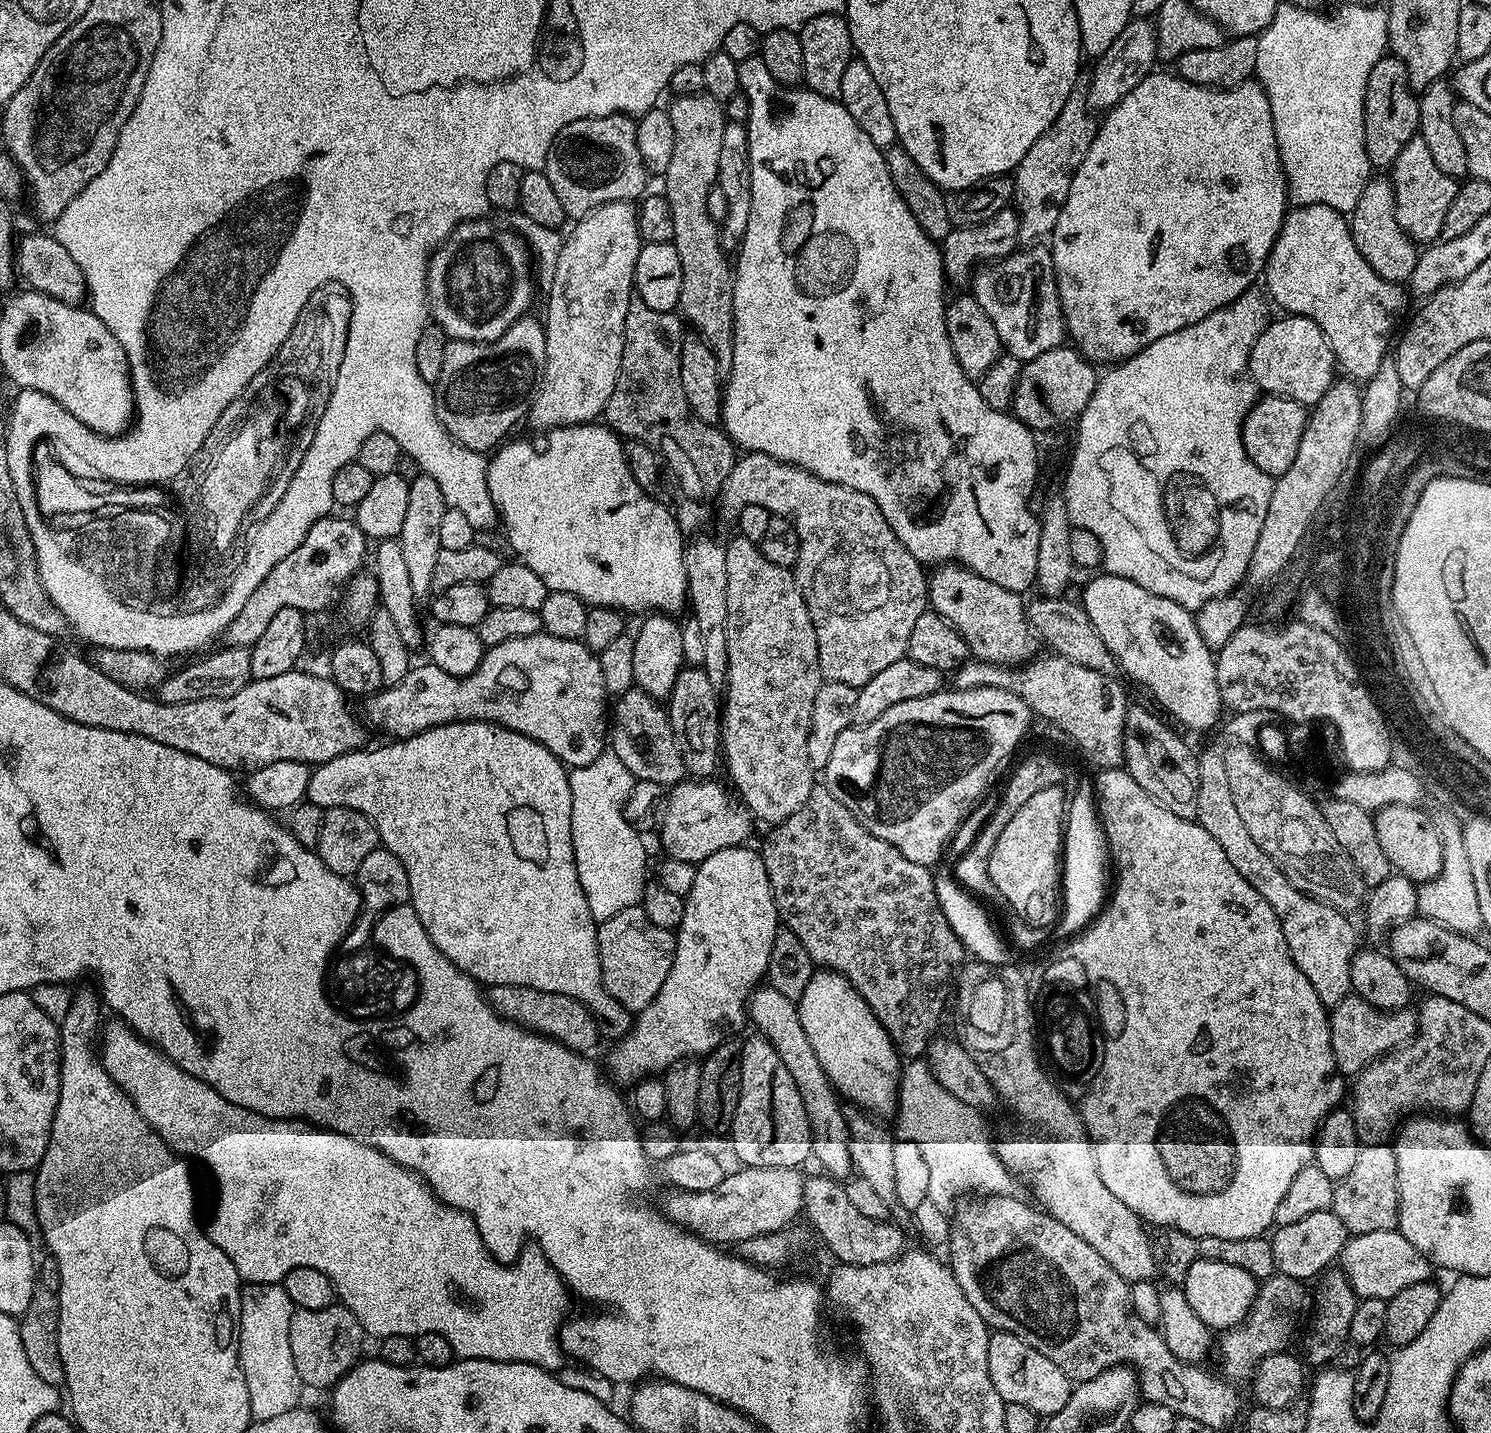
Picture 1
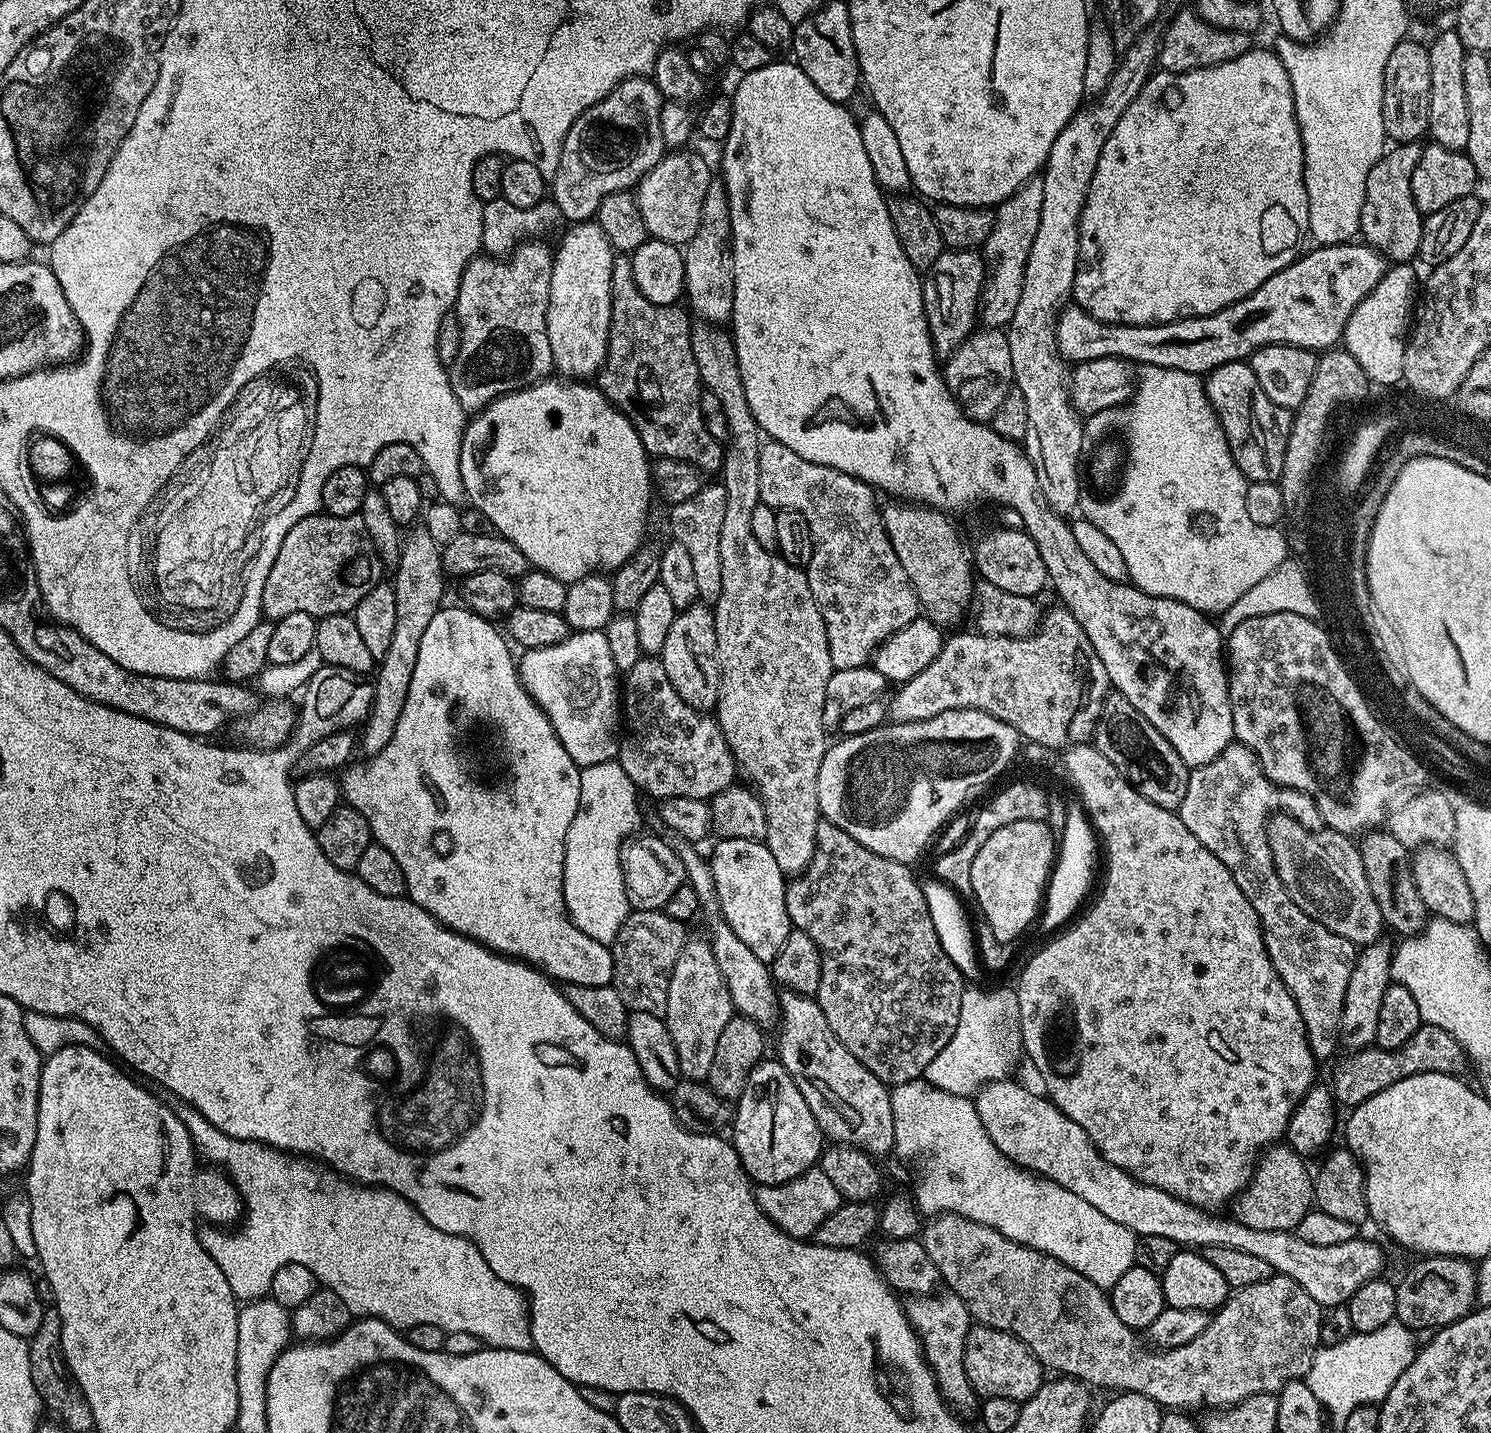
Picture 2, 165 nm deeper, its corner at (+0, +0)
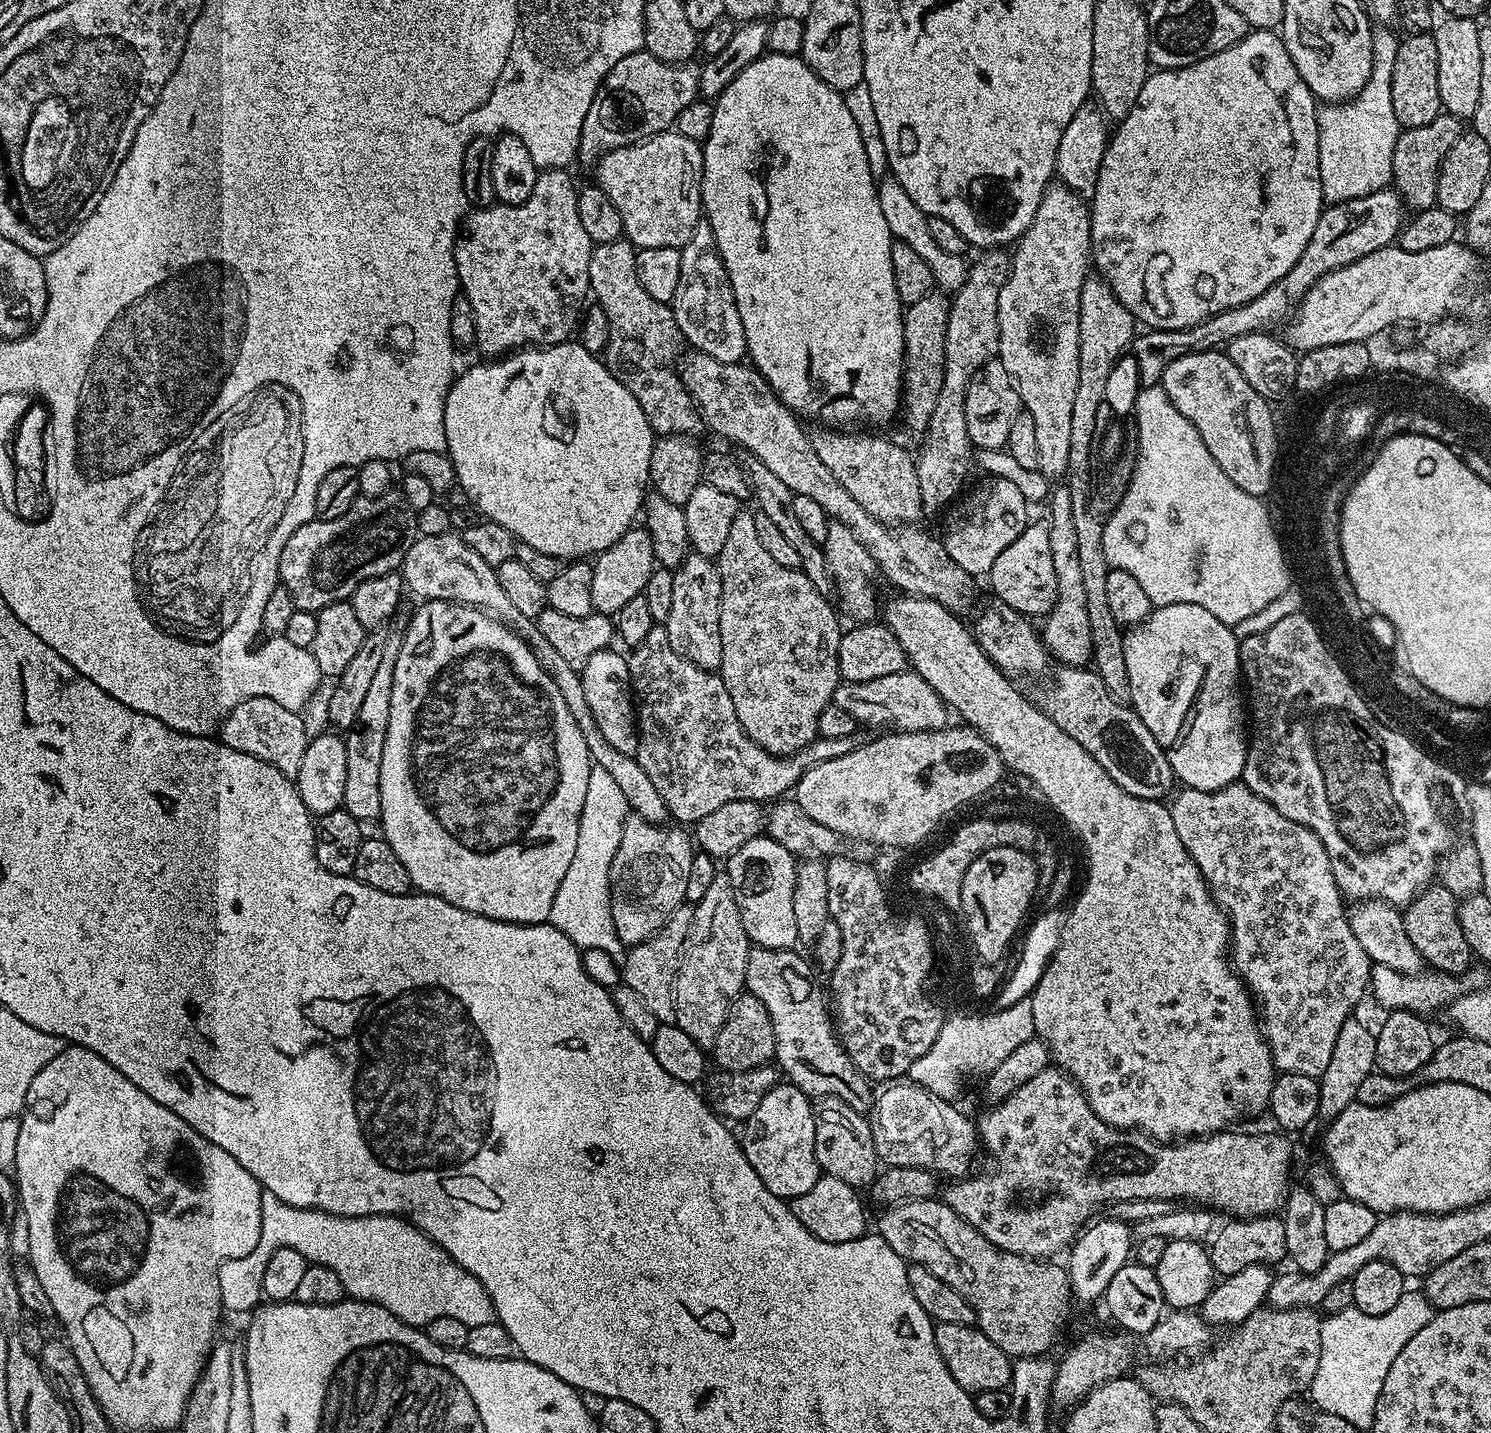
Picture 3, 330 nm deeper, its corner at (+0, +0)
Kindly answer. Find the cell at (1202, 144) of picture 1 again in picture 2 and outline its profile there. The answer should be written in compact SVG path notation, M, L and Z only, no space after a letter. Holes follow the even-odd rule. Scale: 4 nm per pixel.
M1253 50L1244 55L1242 60L1222 62L1219 68L1199 68L1190 70L1187 74L1153 74L1149 76L1146 90L1140 93L1139 100L1134 101L1131 108L1126 110L1122 118L1118 118L1118 126L1115 132L1110 134L1108 146L1102 150L1100 164L1094 170L1090 194L1084 200L1084 214L1082 217L1082 235L1080 237L1080 262L1076 266L1076 282L1074 285L1074 303L1083 308L1087 316L1093 316L1101 322L1114 322L1115 324L1169 324L1186 316L1209 316L1220 308L1233 304L1235 300L1246 298L1262 282L1266 282L1268 276L1278 274L1286 265L1297 259L1296 247L1300 244L1300 235L1307 233L1310 228L1308 218L1308 195L1306 194L1306 182L1302 178L1302 153L1300 151L1300 131L1298 130L1298 118L1292 110L1292 87L1290 86L1290 74L1282 66L1275 51L1259 52Z

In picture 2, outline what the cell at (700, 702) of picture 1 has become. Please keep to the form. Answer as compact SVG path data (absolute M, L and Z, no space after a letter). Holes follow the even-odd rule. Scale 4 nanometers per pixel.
M697 602L681 608L670 626L670 634L658 654L666 670L666 678L678 690L678 694L692 708L715 709L720 700L720 667L716 657L715 611L707 603Z

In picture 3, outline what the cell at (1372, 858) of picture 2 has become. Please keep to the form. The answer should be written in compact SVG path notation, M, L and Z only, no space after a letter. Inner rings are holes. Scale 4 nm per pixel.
M1433 883L1419 892L1403 909L1402 915L1406 934L1429 969L1456 976L1474 964L1466 934L1462 932L1462 922L1458 922L1458 898L1441 883Z

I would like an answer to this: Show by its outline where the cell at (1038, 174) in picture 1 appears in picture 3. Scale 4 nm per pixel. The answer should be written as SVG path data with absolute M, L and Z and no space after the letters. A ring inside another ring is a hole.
M988 250L968 270L968 281L951 297L950 318L946 326L946 366L942 378L942 394L938 394L938 406L930 418L923 437L924 445L915 457L921 502L930 513L943 504L951 505L961 495L964 479L974 468L974 449L966 426L966 390L976 373L986 361L1000 351L998 330L998 294L1012 268L1009 253L1004 250Z

